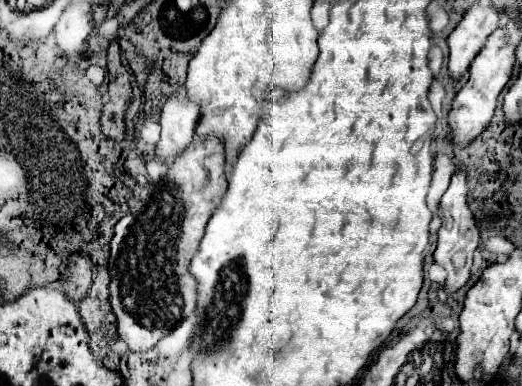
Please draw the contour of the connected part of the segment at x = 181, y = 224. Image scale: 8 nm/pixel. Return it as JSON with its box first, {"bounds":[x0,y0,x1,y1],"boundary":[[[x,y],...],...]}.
{"bounds":[108,136,224,352],"boundary":[[[194,136],[194,142],[174,160],[166,178],[154,184],[154,194],[150,196],[146,206],[136,214],[130,212],[124,218],[120,218],[114,228],[108,262],[108,270],[112,276],[110,304],[118,318],[120,340],[124,340],[128,348],[134,352],[152,348],[160,338],[170,334],[186,316],[190,316],[196,310],[198,286],[196,278],[190,274],[190,262],[198,252],[206,222],[212,216],[212,210],[220,204],[220,198],[224,194],[224,166],[224,140],[216,136]]]}

